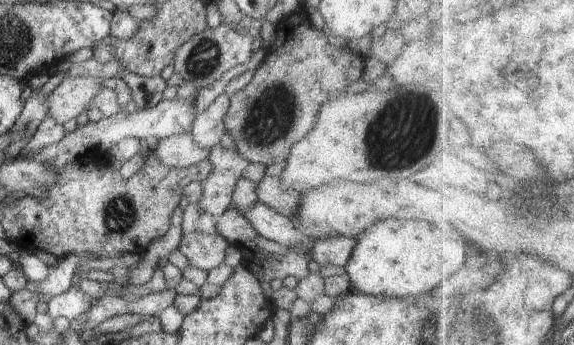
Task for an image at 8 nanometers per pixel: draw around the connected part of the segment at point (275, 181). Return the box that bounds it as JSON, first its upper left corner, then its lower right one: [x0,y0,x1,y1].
[255,176,301,219]

